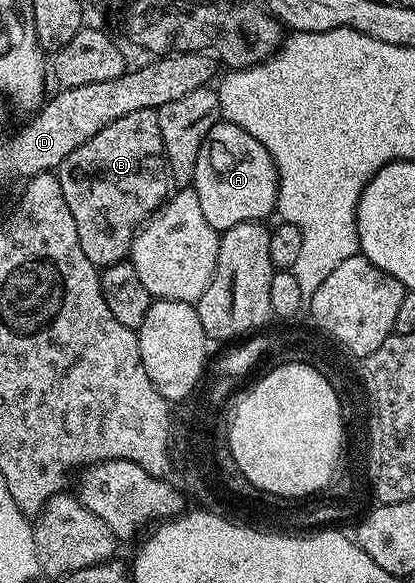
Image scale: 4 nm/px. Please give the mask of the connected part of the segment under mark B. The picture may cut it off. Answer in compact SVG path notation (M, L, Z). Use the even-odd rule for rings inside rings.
M136 110L128 113L127 117L110 122L95 137L73 150L56 169L64 201L72 213L72 221L76 221L76 237L80 237L80 249L84 249L84 257L88 257L94 267L101 269L123 262L129 256L130 246L134 243L140 224L165 203L170 193L170 178L164 168L164 158L157 112Z

